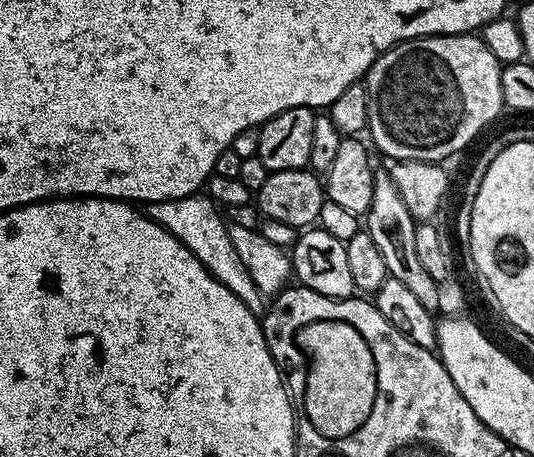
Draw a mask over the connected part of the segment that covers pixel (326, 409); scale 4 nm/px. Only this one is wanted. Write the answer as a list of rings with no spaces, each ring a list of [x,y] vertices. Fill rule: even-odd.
[[[317,324],[299,334],[299,342],[313,356],[313,370],[307,390],[307,406],[296,408],[295,420],[305,420],[317,436],[343,436],[351,432],[367,414],[373,386],[379,382],[379,362],[363,332],[353,332],[343,324]]]

